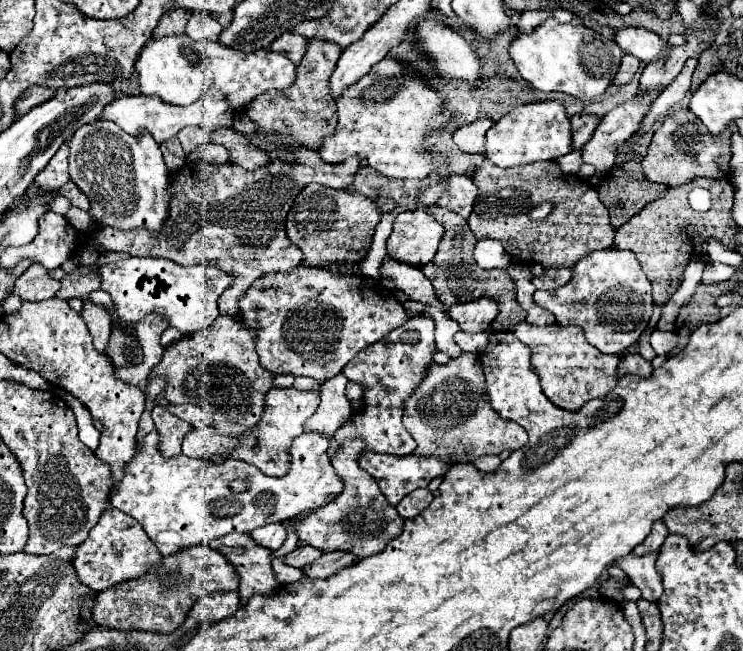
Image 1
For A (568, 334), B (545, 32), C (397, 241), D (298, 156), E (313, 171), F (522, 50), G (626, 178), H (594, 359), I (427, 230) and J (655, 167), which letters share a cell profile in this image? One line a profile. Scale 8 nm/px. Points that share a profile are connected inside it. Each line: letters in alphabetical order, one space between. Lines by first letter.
A H
B F
C I
D E
G
J

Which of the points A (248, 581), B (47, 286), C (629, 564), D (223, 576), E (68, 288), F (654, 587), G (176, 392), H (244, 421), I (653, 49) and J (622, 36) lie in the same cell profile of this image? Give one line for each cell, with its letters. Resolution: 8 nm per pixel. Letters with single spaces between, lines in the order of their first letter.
A
B
C F
D
E
G H
I J

